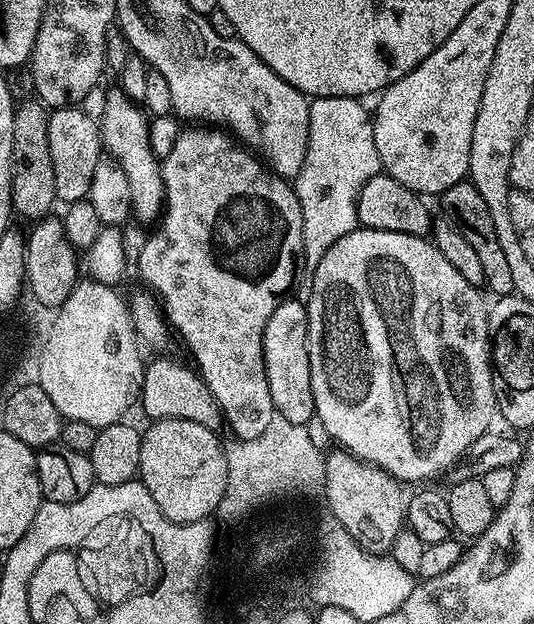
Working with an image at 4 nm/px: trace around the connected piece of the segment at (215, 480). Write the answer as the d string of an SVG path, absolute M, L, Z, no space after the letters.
M153 420L140 437L138 479L158 502L158 510L175 524L198 524L216 511L226 490L227 460L220 436L198 422Z

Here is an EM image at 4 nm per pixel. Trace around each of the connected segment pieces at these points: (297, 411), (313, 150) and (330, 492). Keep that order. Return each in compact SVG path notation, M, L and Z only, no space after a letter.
M289 298L283 300L270 314L270 322L266 322L266 330L262 338L264 351L264 369L270 382L270 398L276 407L276 414L289 422L303 425L313 423L316 407L314 394L310 390L310 354L306 342L308 329L308 309L303 299Z
M318 96L309 103L310 130L306 158L302 162L302 170L294 178L294 187L298 206L302 206L302 242L304 243L305 273L318 270L318 262L322 262L322 254L338 242L346 234L358 227L356 219L356 203L359 192L370 178L382 172L378 158L378 146L374 146L374 130L370 112L363 108L361 101L355 96Z
M343 450L324 457L326 478L323 499L328 500L331 519L341 524L367 552L384 554L392 547L406 524L406 500L396 496L398 481L382 469Z

